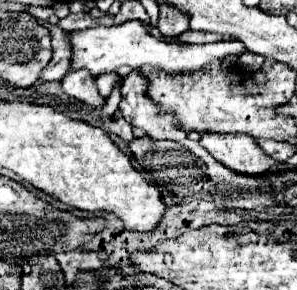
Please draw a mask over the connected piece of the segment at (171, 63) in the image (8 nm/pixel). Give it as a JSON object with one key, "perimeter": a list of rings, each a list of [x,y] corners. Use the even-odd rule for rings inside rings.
{"perimeter":[[[128,20],[120,26],[96,26],[80,32],[70,34],[72,42],[72,68],[88,68],[92,76],[98,76],[102,72],[114,72],[122,64],[128,64],[132,68],[140,66],[156,66],[160,70],[166,70],[170,74],[178,72],[196,72],[202,66],[222,60],[226,56],[240,56],[244,54],[244,44],[240,42],[214,42],[214,44],[178,44],[178,42],[166,42],[160,38],[154,38],[148,28],[140,20]]]}

